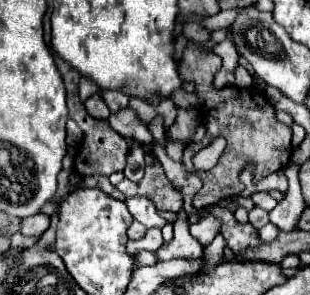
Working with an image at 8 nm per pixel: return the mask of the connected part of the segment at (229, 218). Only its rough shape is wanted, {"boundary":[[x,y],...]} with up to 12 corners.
{"boundary":[[220,207],[208,213],[222,219],[222,235],[234,253],[260,245],[250,223],[240,225],[234,213]]}

